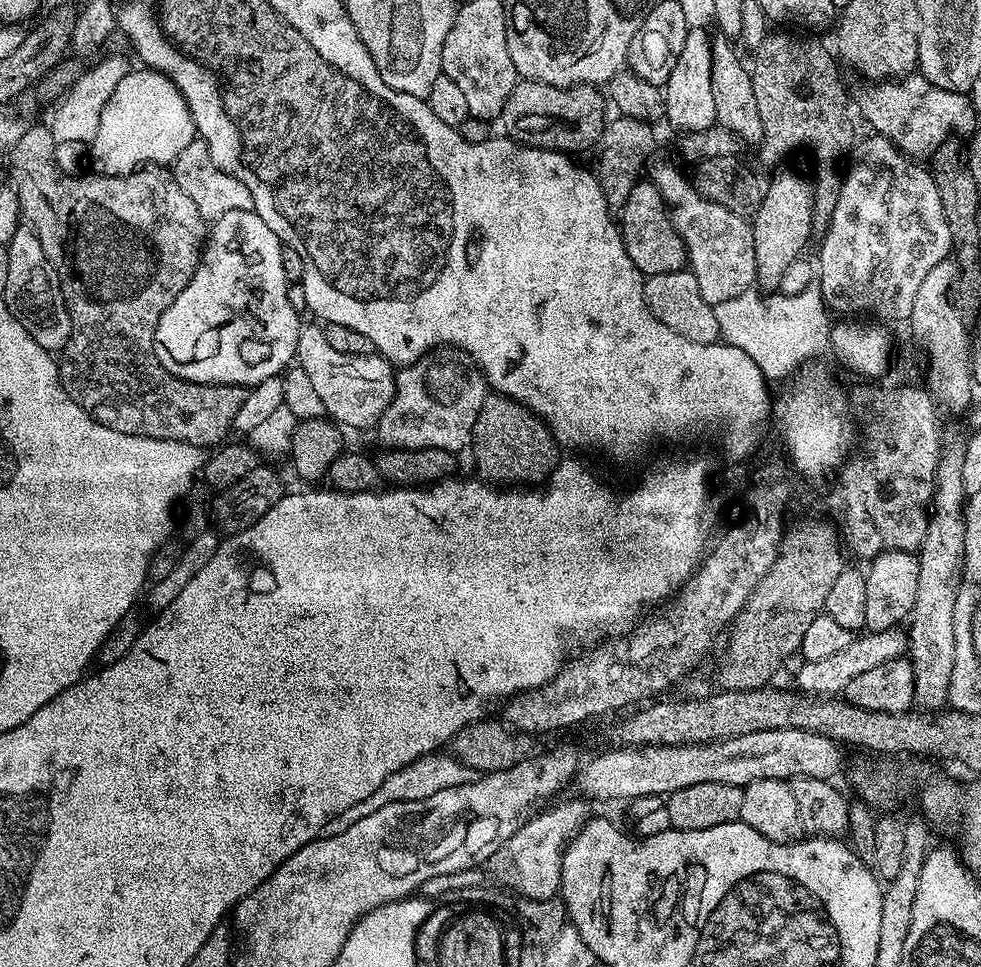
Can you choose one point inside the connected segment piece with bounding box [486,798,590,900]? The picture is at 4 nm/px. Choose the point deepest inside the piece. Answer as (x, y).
(530, 863)

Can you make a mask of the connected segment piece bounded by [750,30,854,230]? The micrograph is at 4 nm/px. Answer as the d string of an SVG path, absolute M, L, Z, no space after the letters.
M773 31L754 50L756 56L750 60L754 98L758 102L758 115L762 118L762 149L770 163L776 164L784 160L795 148L809 148L816 159L816 180L812 184L814 210L812 211L813 229L823 230L828 227L828 220L834 214L834 206L838 206L841 173L836 173L836 163L840 155L853 147L852 120L848 117L848 96L844 93L844 84L840 81L840 72L836 69L838 60L832 56L816 40L803 40L800 36L791 36L791 31Z

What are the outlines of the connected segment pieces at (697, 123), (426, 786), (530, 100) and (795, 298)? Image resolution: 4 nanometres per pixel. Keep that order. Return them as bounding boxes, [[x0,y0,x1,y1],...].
[[664,27,716,133],[323,754,474,835],[499,78,606,154],[715,283,832,381]]

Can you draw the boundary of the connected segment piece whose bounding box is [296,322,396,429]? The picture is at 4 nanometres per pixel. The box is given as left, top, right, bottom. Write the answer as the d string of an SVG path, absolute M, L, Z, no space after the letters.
M305 323L298 334L296 360L306 375L318 398L322 398L325 413L336 424L348 428L371 429L382 418L396 393L396 372L383 356L355 356L341 354L326 343L326 334L319 323Z

